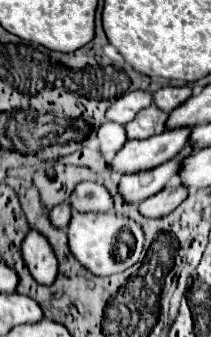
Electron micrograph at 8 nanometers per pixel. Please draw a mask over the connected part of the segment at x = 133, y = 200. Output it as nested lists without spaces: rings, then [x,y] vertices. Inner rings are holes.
[[[170,160],[170,162],[162,164],[162,166],[156,166],[154,170],[124,174],[120,178],[120,182],[118,182],[118,194],[122,196],[122,200],[126,204],[140,204],[148,196],[152,196],[154,192],[164,188],[164,184],[170,178],[176,176],[178,164],[180,164],[178,160]]]

